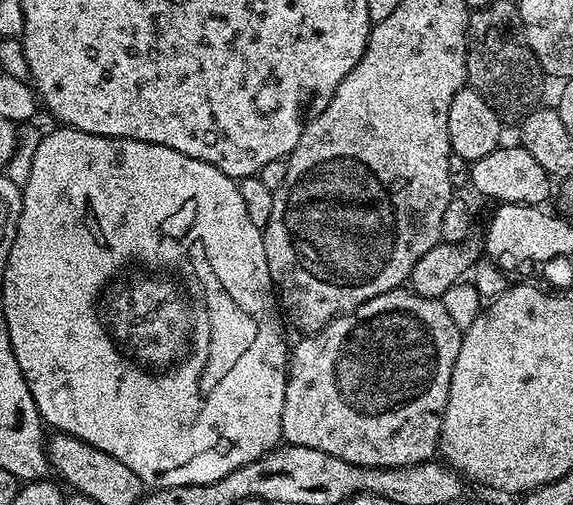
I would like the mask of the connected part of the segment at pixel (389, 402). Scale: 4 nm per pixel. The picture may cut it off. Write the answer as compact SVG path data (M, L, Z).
M400 286L385 294L377 294L377 298L369 298L369 302L361 302L361 306L357 306L352 312L330 320L320 332L313 332L299 339L303 340L297 341L296 344L294 341L287 365L285 406L281 414L283 440L286 443L309 446L313 450L325 450L325 454L333 454L333 458L353 462L362 468L396 468L420 464L432 459L439 452L439 435L449 398L449 382L453 378L453 366L457 362L457 354L463 341L463 332L457 326L457 322L449 318L442 299L425 298L411 291L410 287Z

